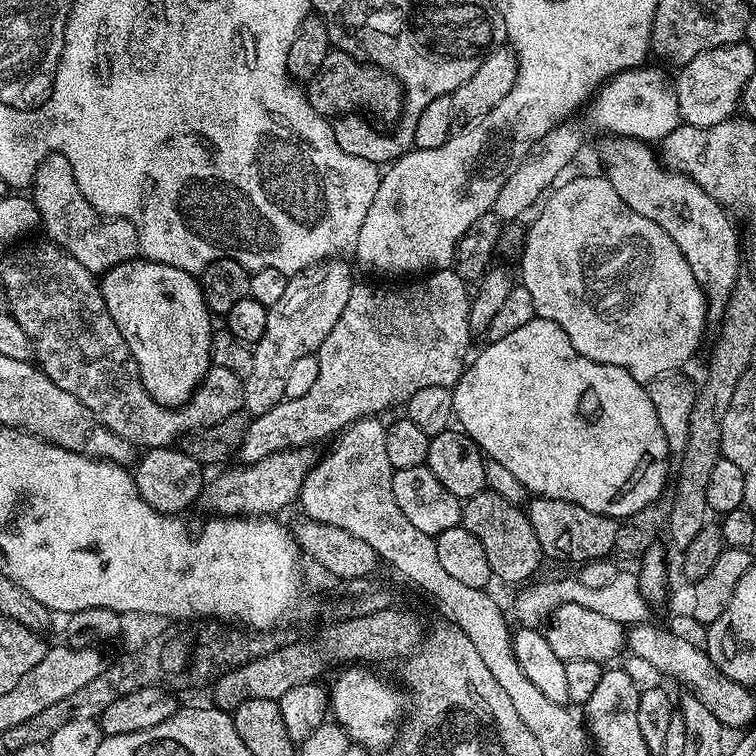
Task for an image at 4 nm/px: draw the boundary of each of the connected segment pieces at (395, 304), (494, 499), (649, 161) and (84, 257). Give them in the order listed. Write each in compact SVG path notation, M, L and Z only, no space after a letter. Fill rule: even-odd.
M437 270L431 274L425 275L423 277L424 284L408 284L405 288L375 288L372 284L360 284L360 282L353 283L352 289L350 290L350 298L346 302L346 310L342 310L342 318L338 318L338 322L334 326L334 330L330 330L330 334L326 334L326 338L322 342L322 346L320 347L320 351L318 353L320 357L320 361L318 362L318 378L314 381L314 387L306 393L302 394L302 398L294 398L293 400L285 400L283 399L280 404L274 406L272 410L267 410L261 416L255 417L249 423L248 429L246 430L246 434L244 435L244 440L240 443L240 447L238 449L239 455L244 455L243 458L247 463L253 464L254 462L258 462L262 458L266 458L270 454L274 454L275 452L281 452L282 450L286 450L287 448L302 448L305 446L316 446L316 443L319 440L324 440L327 436L335 437L337 434L344 431L345 428L348 427L350 424L356 423L357 420L362 420L365 418L372 418L375 417L377 414L384 414L380 412L384 412L387 408L392 408L395 404L403 405L405 402L408 401L414 394L418 394L418 390L426 390L426 386L442 386L443 388L452 388L460 381L460 376L466 369L466 361L469 359L468 356L468 340L471 341L473 339L473 335L470 329L468 329L468 305L470 303L470 288L469 285L466 283L463 278L457 274L454 270Z
M487 490L479 492L463 501L462 526L470 530L478 542L482 542L482 550L486 550L486 559L497 581L520 586L535 577L532 575L540 568L542 553L538 537L534 534L534 526L530 526L527 511L521 505L506 502L506 498Z
M618 135L606 139L600 144L600 160L604 163L602 172L614 190L618 190L618 198L622 198L630 210L638 210L642 218L658 222L658 226L674 238L678 250L682 250L686 262L690 262L690 270L694 270L694 278L698 278L707 299L711 303L713 300L716 306L722 306L728 301L728 291L734 286L742 267L742 246L740 250L736 228L724 213L727 212L725 205L706 194L698 182L683 172L665 166L658 156L656 161L645 141Z
M51 151L37 166L30 185L30 195L40 215L40 228L47 239L63 252L69 252L82 262L86 270L103 274L127 260L140 256L140 243L134 226L125 220L104 216L78 190L74 182L74 170L61 152Z

